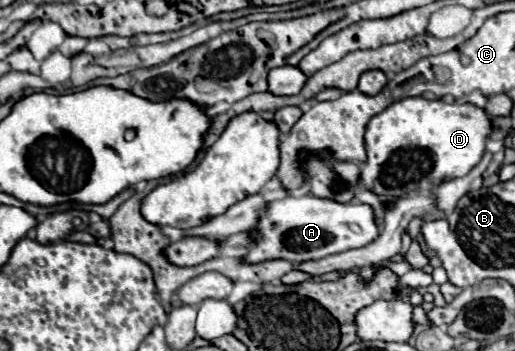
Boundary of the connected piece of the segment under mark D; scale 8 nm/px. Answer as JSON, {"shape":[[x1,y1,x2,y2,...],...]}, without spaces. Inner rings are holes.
{"shape":[[404,98,388,106,384,112,376,114,366,126,366,162,360,174,360,186,374,192,376,196,398,198,404,192,428,192,432,186,440,186,444,180,466,176,482,158,486,138,490,136,492,124,482,108,472,104,446,104,442,100]]}

